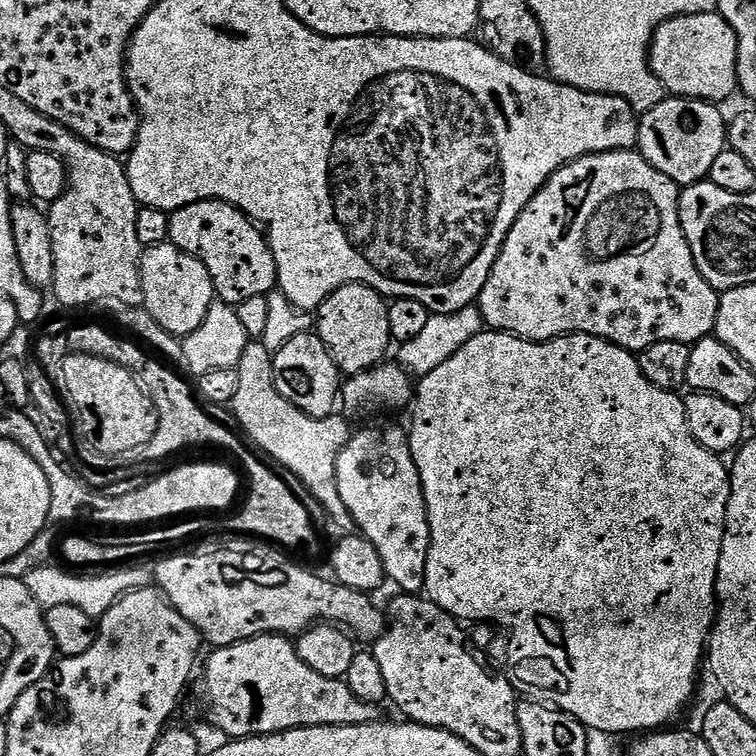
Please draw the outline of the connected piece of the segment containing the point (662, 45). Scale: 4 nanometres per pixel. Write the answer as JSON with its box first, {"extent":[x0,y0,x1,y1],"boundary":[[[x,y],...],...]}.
{"extent":[650,11,738,102],"boundary":[[[719,11],[679,16],[658,26],[650,59],[653,74],[673,97],[721,102],[737,95],[738,38]]]}

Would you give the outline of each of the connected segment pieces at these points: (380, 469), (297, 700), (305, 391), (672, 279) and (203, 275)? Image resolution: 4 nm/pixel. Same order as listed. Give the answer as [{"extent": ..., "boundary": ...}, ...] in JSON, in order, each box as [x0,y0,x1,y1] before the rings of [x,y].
[{"extent":[336,428,432,593],"boundary":[[[364,428],[357,436],[355,433],[338,458],[336,477],[338,478],[338,494],[342,494],[342,502],[346,502],[346,510],[350,510],[359,535],[366,537],[374,546],[374,550],[378,550],[378,558],[382,558],[384,563],[385,577],[391,583],[393,580],[400,587],[397,589],[401,593],[423,593],[426,562],[432,539],[426,498],[422,490],[418,466],[410,450],[408,432],[400,428]]]},{"extent":[202,634,378,738],"boundary":[[[273,634],[270,636],[255,636],[254,638],[250,638],[249,640],[243,640],[242,642],[238,642],[237,644],[231,644],[230,646],[226,646],[225,648],[216,648],[213,651],[213,656],[209,658],[208,661],[205,659],[202,664],[202,672],[204,668],[204,700],[208,703],[208,720],[213,724],[214,727],[217,728],[220,732],[225,732],[225,737],[228,738],[243,738],[245,736],[273,736],[275,732],[289,732],[292,728],[333,728],[334,726],[358,726],[359,724],[370,724],[373,723],[377,719],[376,712],[378,712],[377,705],[375,704],[367,704],[366,702],[362,702],[362,698],[357,698],[354,695],[354,690],[350,690],[350,686],[344,680],[331,680],[330,678],[326,678],[322,674],[318,674],[314,670],[310,670],[310,666],[306,666],[306,662],[302,662],[302,658],[296,652],[296,645],[293,643],[291,639],[287,636],[281,636],[279,634]]]},{"extent":[272,331,342,420],"boundary":[[[315,331],[300,333],[276,350],[272,357],[272,369],[278,394],[302,409],[307,416],[321,420],[337,411],[338,397],[342,391],[342,373]]]},{"extent":[478,151,721,352],"boundary":[[[639,151],[599,152],[593,156],[583,156],[564,168],[559,168],[552,177],[538,190],[535,198],[528,203],[526,210],[514,222],[510,234],[504,240],[502,250],[492,267],[490,278],[480,292],[478,307],[484,315],[484,323],[497,332],[511,332],[523,340],[541,342],[558,336],[583,334],[597,336],[612,344],[625,348],[628,352],[645,352],[654,342],[682,342],[689,346],[698,340],[711,337],[716,331],[716,319],[720,309],[721,293],[706,282],[694,262],[694,254],[686,242],[686,234],[680,225],[681,189],[666,174],[662,174],[650,162],[646,162]]]},{"extent":[140,242,216,338],"boundary":[[[170,242],[144,248],[140,258],[140,277],[144,295],[142,307],[154,314],[162,330],[183,338],[202,326],[202,318],[206,318],[214,302],[216,288],[206,266],[202,266],[198,258],[186,254]]]}]

